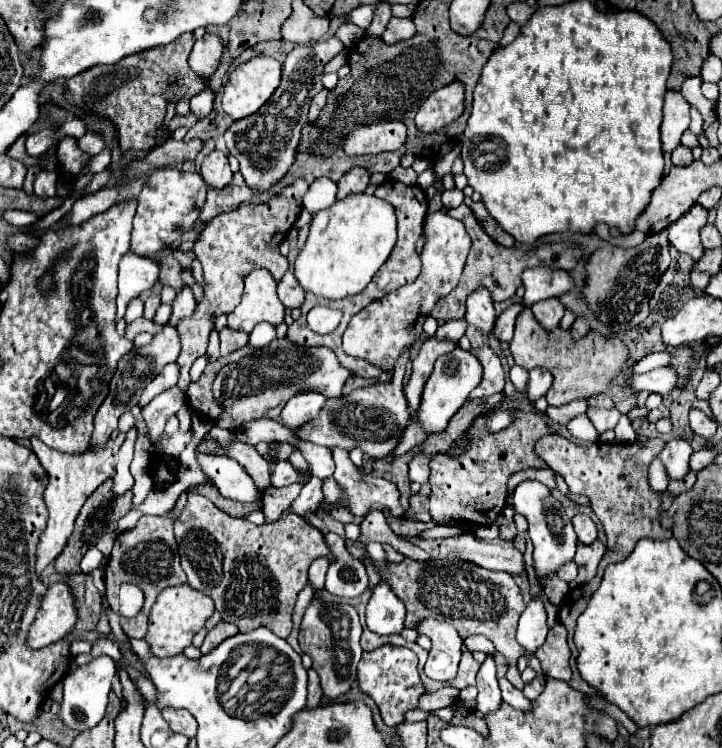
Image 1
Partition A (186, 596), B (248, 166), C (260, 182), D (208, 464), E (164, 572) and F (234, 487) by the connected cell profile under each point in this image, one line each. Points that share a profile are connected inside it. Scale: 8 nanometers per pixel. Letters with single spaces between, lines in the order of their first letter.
A
B C
D F
E

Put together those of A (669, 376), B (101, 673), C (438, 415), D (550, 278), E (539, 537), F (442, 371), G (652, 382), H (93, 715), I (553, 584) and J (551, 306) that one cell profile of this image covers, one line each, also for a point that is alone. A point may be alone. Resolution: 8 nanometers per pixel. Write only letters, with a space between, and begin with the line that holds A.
A G
B H
C F
D
E
I
J

